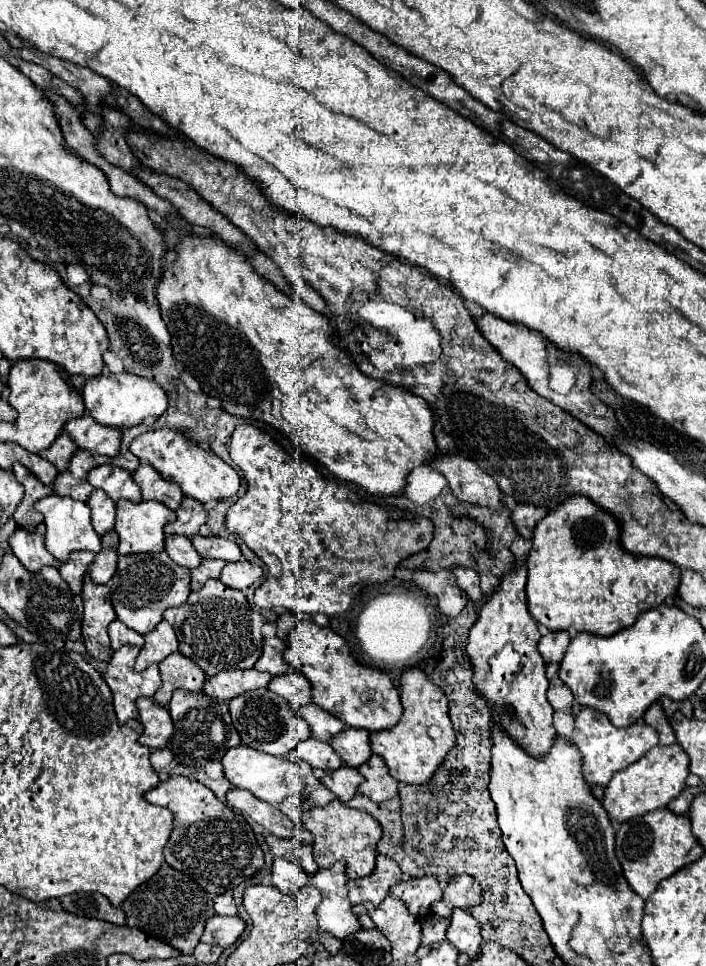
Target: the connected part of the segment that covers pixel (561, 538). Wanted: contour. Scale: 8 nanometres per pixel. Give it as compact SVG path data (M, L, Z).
M571 496L533 530L533 548L527 558L527 604L529 614L549 632L575 630L597 636L613 636L615 632L631 626L637 620L637 612L653 608L665 602L667 596L677 592L681 570L671 562L649 556L635 556L619 546L619 526L605 510L595 506L585 496Z

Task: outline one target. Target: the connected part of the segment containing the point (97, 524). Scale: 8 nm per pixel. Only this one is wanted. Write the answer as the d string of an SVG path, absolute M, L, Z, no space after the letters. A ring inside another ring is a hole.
M93 490L93 494L91 494L87 504L91 508L93 528L95 528L95 532L99 536L103 536L115 524L115 502L103 490Z

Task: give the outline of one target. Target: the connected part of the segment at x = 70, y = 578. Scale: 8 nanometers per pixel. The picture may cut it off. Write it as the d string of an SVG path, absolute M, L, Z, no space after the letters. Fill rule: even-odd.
M73 552L69 554L69 560L67 562L61 562L59 566L59 572L63 576L63 580L69 584L69 588L75 592L75 594L81 594L81 584L83 584L83 574L87 572L87 566L91 564L93 560L93 552Z

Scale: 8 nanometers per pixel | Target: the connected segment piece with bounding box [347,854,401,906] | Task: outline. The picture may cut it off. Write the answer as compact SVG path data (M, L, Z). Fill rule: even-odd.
M379 854L377 868L369 876L357 878L357 880L347 880L349 902L351 904L371 902L377 906L389 894L389 888L397 882L401 882L401 868L391 858L385 858Z

